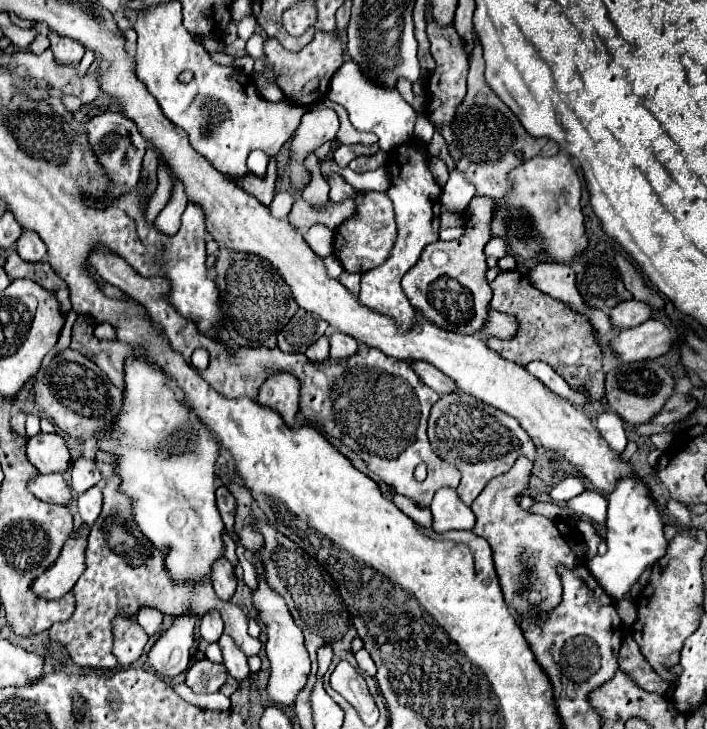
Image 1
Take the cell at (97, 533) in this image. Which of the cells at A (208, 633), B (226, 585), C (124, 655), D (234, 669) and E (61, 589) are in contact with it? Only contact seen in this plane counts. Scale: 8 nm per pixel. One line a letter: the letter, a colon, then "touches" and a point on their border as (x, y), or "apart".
A: touches (219, 614)
B: touches (216, 592)
C: touches (113, 636)
D: touches (236, 644)
E: touches (83, 558)

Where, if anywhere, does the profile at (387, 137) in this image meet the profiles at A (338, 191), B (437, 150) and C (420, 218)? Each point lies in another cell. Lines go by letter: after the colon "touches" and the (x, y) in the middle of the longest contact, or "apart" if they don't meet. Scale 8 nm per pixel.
A: apart
B: apart
C: touches (400, 144)

